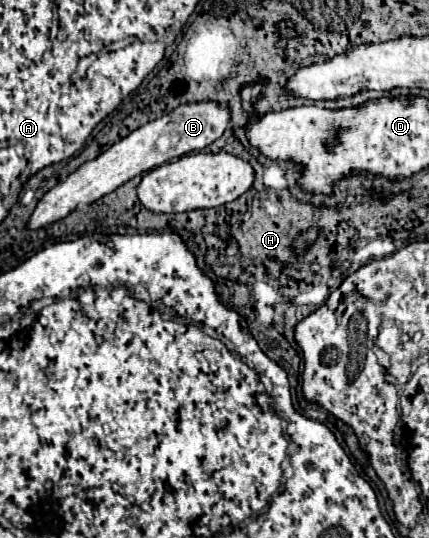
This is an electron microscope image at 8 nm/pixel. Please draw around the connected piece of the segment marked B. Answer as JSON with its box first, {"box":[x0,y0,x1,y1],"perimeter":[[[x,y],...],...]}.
{"box":[29,100,231,230],"perimeter":[[[207,100],[207,102],[189,102],[189,104],[177,106],[173,112],[137,128],[127,138],[119,140],[117,144],[113,144],[111,148],[101,152],[95,160],[85,162],[81,168],[77,168],[73,174],[69,174],[63,182],[59,182],[55,188],[51,188],[39,200],[35,212],[29,220],[29,228],[37,230],[41,226],[57,222],[57,220],[65,218],[75,206],[91,204],[91,202],[103,198],[105,194],[113,192],[115,188],[119,188],[121,184],[125,184],[127,180],[131,180],[137,174],[149,172],[153,168],[169,162],[171,158],[179,158],[193,150],[195,152],[203,150],[205,146],[209,146],[211,142],[215,142],[217,138],[223,136],[229,122],[231,122],[231,108],[221,106],[219,102]]]}

